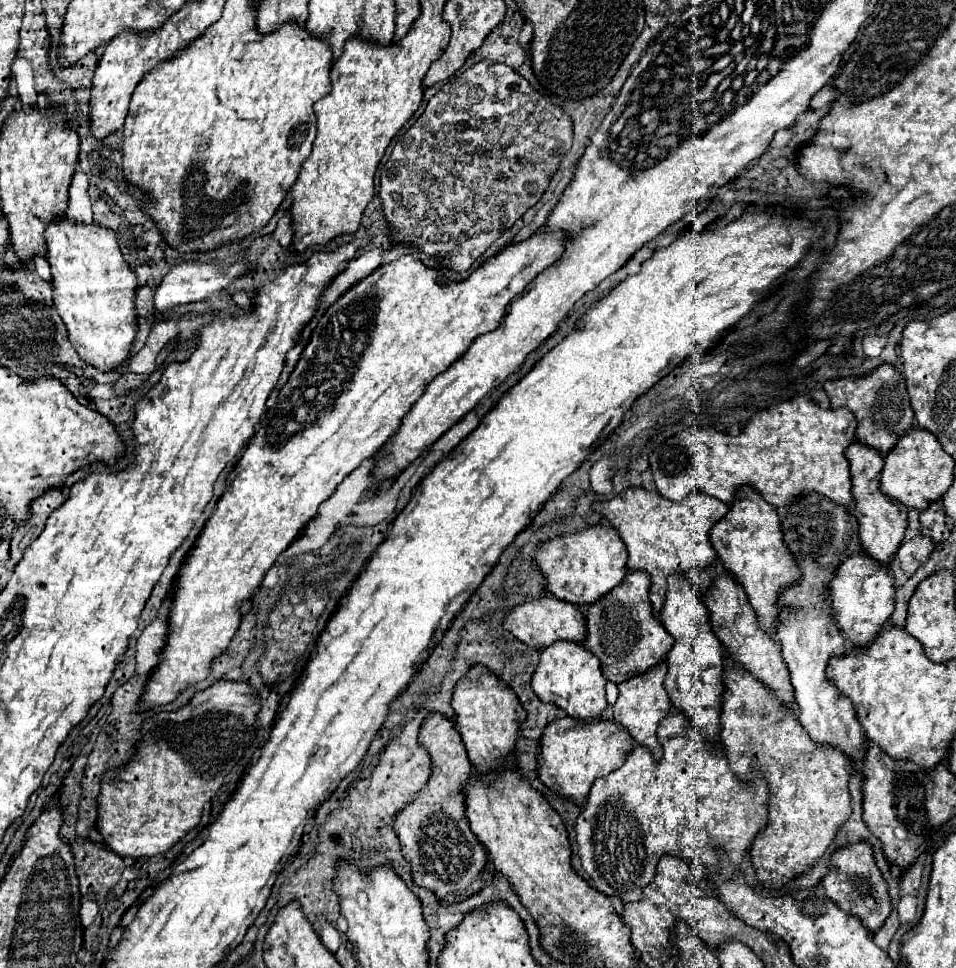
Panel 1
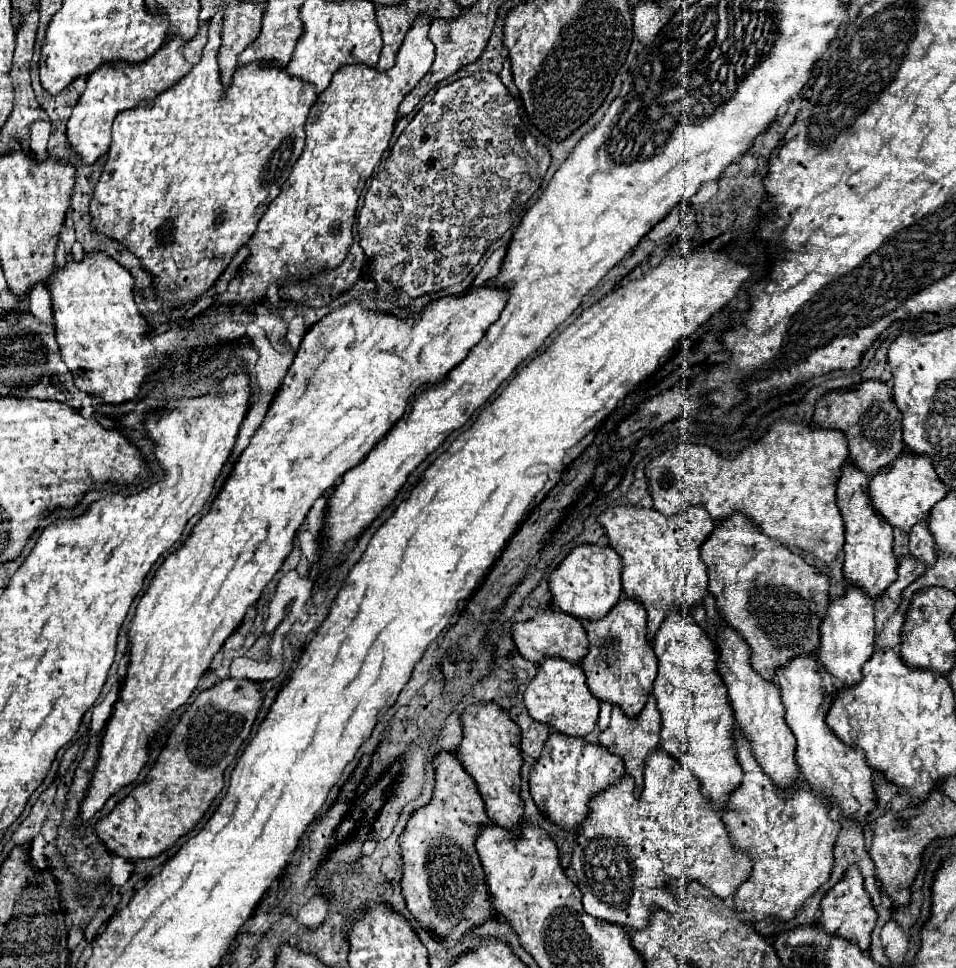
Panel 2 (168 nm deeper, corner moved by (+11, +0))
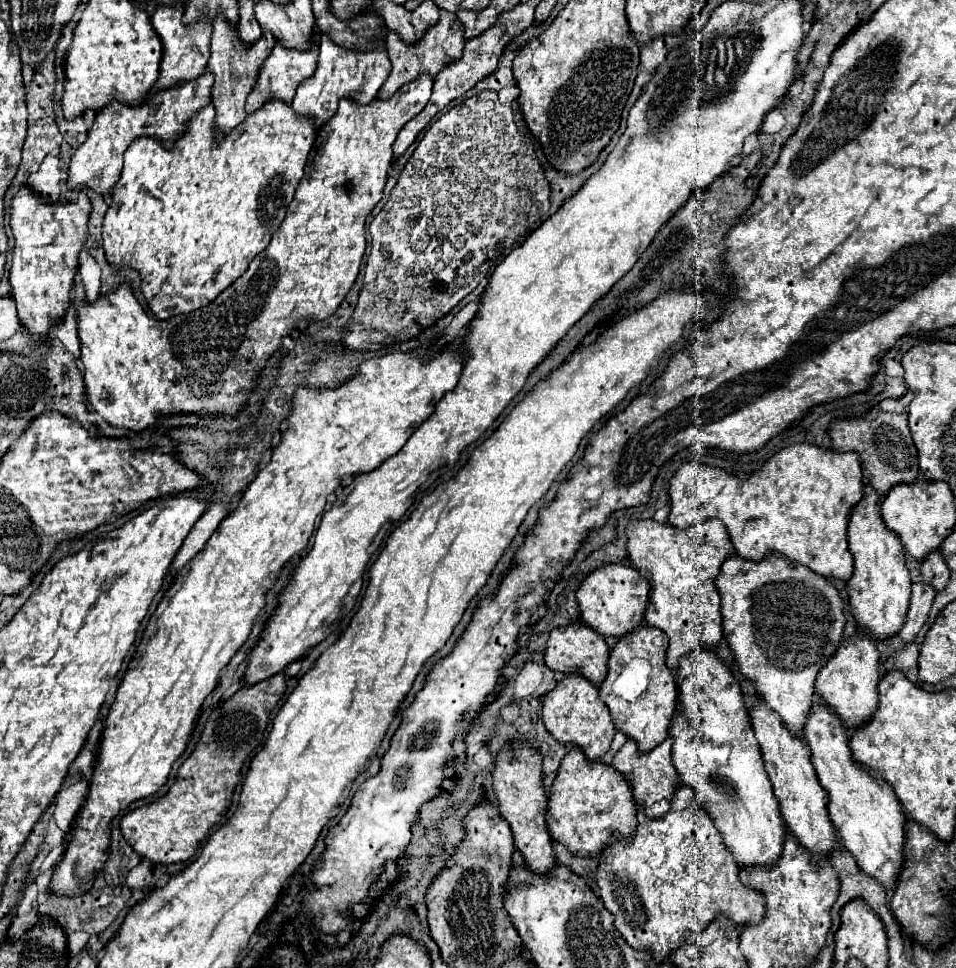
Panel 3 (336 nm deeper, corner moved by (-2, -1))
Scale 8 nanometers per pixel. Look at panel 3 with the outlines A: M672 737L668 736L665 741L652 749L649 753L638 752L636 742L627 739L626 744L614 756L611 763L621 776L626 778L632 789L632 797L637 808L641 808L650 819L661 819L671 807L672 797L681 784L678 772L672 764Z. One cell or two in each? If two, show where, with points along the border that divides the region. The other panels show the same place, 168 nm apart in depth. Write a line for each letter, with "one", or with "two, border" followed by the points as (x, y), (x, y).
A: one

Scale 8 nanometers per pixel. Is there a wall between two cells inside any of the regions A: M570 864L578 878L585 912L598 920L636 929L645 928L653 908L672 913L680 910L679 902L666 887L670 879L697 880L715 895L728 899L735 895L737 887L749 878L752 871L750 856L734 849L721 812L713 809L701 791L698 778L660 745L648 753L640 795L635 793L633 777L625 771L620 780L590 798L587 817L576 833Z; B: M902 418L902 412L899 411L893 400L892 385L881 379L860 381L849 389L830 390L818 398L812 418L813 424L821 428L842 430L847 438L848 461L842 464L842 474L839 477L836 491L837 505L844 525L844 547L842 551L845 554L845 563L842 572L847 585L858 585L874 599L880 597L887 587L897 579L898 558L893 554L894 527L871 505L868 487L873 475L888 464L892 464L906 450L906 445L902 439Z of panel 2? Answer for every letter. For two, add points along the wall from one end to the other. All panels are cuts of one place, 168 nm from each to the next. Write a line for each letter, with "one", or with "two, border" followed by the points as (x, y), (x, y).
A: one
B: two, border (848, 461), (852, 461), (870, 477)

